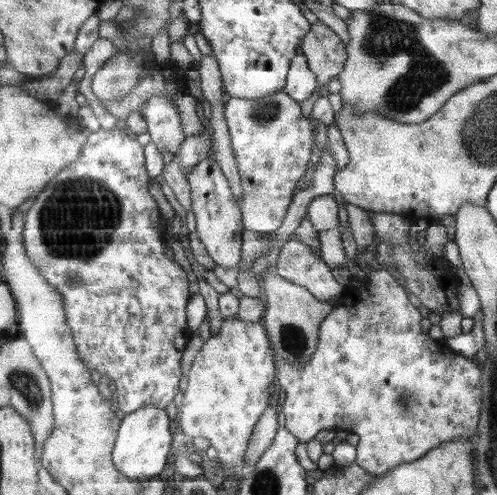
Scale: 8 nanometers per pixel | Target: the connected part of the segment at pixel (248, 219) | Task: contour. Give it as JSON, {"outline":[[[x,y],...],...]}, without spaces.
{"outline":[[[282,90],[259,99],[229,97],[223,103],[230,147],[243,193],[237,203],[242,227],[256,234],[268,235],[279,228],[293,198],[295,184],[309,162],[314,142],[310,117],[303,117],[299,103]]]}

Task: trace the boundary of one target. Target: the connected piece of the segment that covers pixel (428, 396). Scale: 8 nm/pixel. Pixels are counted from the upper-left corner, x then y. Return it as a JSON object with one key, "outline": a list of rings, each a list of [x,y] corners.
{"outline":[[[364,268],[367,276],[366,287],[368,289],[369,308],[367,303],[359,300],[350,290],[350,296],[341,296],[337,299],[338,303],[325,315],[325,318],[319,323],[317,344],[315,352],[308,358],[307,363],[284,362],[284,360],[274,354],[272,356],[274,367],[277,368],[277,375],[274,383],[277,387],[277,396],[279,399],[278,410],[283,412],[284,428],[299,443],[307,443],[321,430],[335,431],[339,434],[351,433],[359,437],[356,446],[356,456],[354,463],[365,470],[367,474],[375,477],[385,475],[387,471],[395,466],[412,462],[417,458],[423,457],[428,450],[435,449],[437,446],[449,444],[449,442],[463,442],[471,440],[477,427],[477,417],[479,417],[479,394],[480,394],[480,368],[472,362],[472,359],[465,358],[463,355],[451,352],[447,346],[442,345],[442,341],[431,339],[428,333],[424,333],[419,328],[421,315],[419,311],[409,303],[406,292],[403,287],[387,272],[386,269],[374,270]]]}

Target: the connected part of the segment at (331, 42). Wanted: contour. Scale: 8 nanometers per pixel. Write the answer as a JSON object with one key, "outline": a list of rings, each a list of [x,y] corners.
{"outline":[[[321,21],[310,24],[307,34],[304,34],[300,42],[298,52],[316,76],[318,86],[327,85],[333,76],[339,74],[345,61],[344,44]]]}

